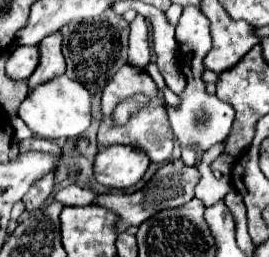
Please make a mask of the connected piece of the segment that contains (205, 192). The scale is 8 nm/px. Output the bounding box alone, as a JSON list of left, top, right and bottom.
[196,144,232,206]

